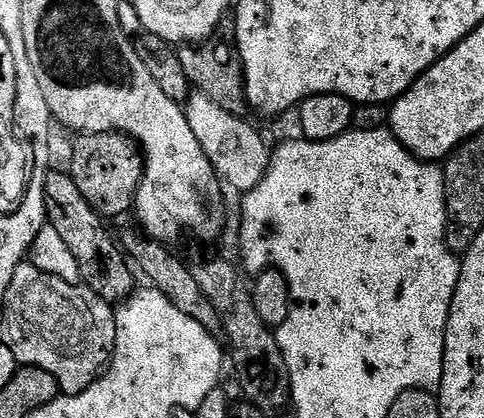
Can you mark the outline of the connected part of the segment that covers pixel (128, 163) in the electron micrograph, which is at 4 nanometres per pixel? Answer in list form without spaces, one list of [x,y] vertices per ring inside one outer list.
[[[87,132],[74,136],[70,176],[80,189],[80,194],[84,194],[94,211],[103,218],[122,216],[133,209],[143,167],[141,147],[124,132]]]

